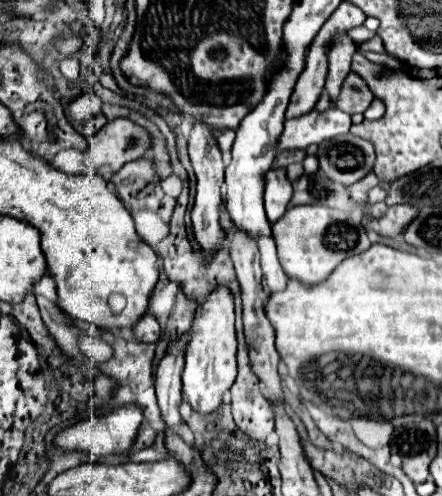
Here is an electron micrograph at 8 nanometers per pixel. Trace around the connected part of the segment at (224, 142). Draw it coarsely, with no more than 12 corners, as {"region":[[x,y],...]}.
{"region":[[224,130],[218,136],[226,160],[230,156],[234,132]]}

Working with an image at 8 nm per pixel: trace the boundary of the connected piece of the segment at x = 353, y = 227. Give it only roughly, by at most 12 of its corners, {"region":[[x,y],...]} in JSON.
{"region":[[294,206],[272,226],[284,272],[326,280],[370,248],[364,226],[328,206]]}

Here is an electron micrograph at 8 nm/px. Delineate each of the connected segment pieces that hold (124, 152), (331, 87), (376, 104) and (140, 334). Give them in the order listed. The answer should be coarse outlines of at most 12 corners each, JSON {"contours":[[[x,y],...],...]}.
{"contours":[[[128,118],[88,138],[86,166],[106,176],[140,160],[152,136]],[[346,34],[328,52],[326,92],[336,100],[350,72],[356,44]],[[374,98],[364,112],[366,120],[378,120],[384,114],[384,102]],[[144,314],[132,328],[136,340],[156,342],[160,326]]]}

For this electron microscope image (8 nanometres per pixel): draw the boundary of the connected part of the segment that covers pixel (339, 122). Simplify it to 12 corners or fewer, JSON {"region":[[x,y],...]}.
{"region":[[334,106],[290,118],[278,148],[308,148],[350,130]]}

